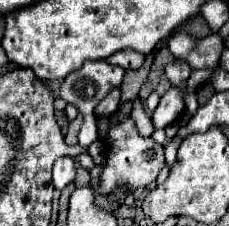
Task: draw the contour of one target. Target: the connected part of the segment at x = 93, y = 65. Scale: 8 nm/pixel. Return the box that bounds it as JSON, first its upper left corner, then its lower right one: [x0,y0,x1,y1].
[61,60,125,146]

